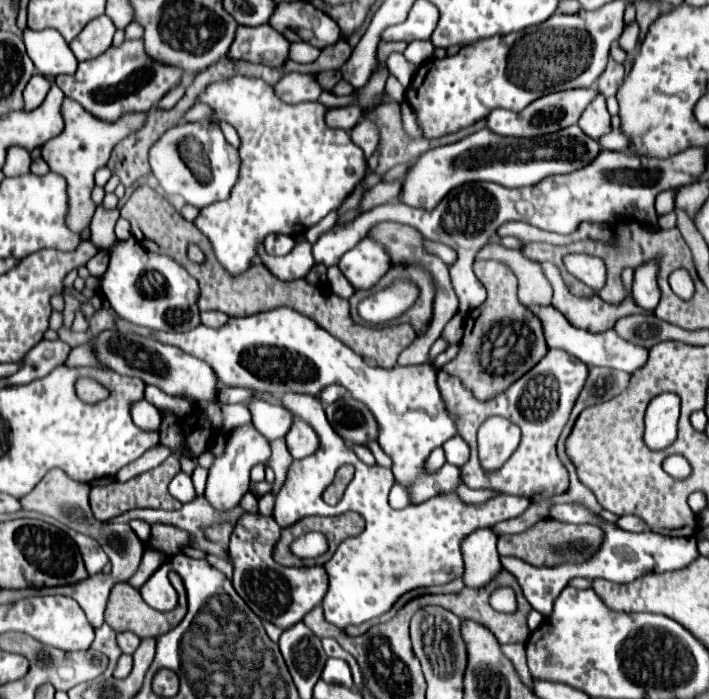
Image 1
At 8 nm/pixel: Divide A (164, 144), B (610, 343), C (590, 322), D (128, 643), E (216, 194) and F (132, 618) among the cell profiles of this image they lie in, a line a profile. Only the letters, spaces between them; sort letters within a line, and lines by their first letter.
A E
B
C
D
F

